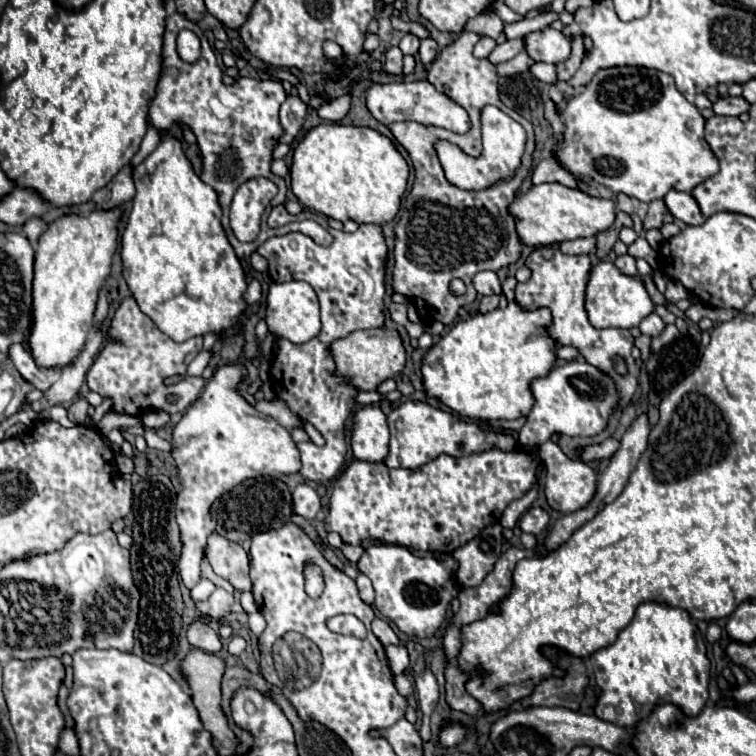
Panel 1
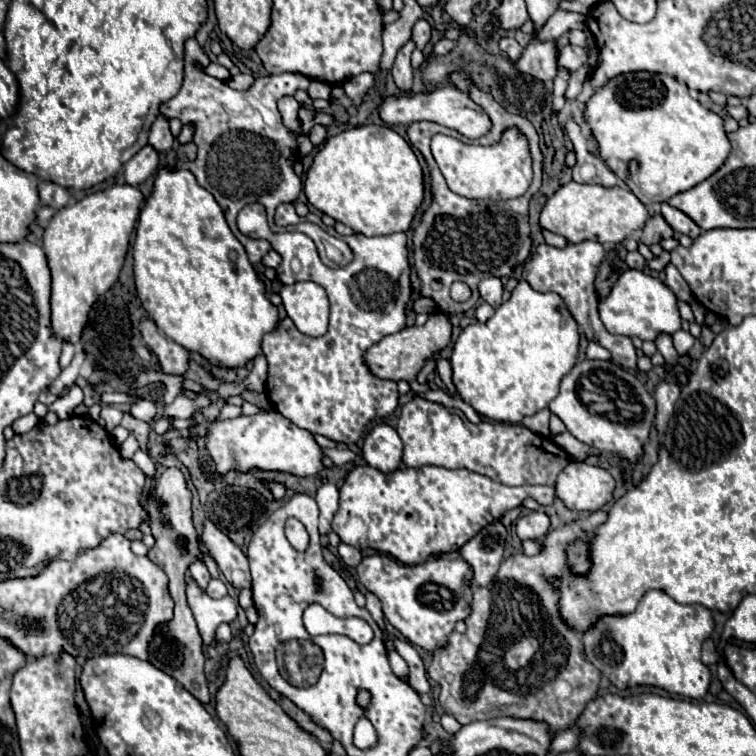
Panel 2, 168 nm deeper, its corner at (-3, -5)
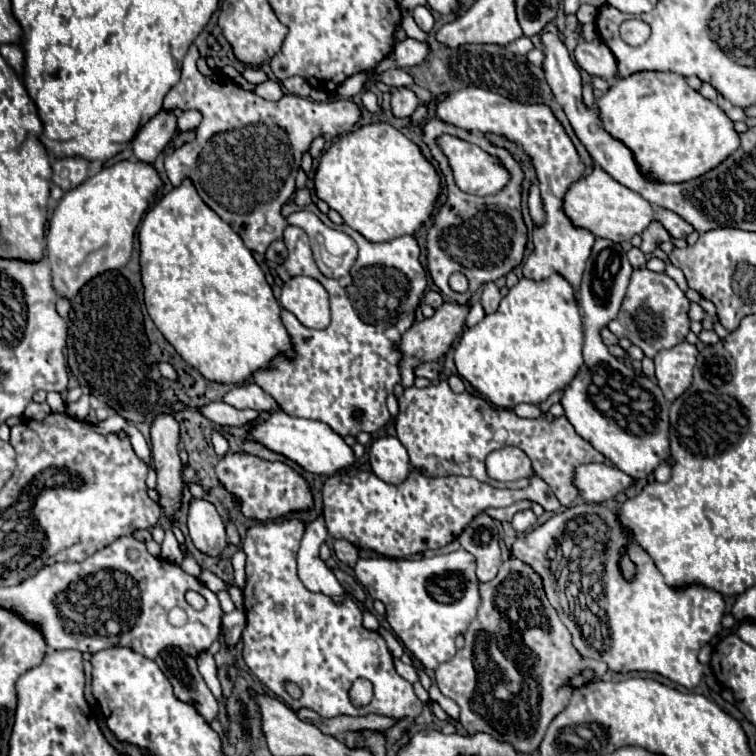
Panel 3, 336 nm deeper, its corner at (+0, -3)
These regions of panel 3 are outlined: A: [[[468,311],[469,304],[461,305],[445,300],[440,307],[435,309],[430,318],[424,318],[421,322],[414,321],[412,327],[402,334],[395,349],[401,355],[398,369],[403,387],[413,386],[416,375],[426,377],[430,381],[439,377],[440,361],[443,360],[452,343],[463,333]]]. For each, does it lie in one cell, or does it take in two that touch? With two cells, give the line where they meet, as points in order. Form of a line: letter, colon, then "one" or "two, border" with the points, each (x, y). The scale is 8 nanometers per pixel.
A: two, border (439, 361), (430, 360), (421, 363), (414, 370), (416, 374)

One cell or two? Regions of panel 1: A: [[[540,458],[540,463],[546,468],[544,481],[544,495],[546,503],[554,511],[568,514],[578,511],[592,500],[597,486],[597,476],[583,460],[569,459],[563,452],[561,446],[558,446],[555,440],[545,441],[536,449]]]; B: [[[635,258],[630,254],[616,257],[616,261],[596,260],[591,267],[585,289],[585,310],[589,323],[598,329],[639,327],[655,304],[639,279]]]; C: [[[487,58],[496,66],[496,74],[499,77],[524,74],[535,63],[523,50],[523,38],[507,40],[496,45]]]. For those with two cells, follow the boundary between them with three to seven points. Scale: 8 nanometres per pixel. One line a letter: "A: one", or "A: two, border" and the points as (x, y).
A: one
B: two, border (614, 263), (624, 274), (638, 278)
C: two, border (522, 49), (512, 58), (494, 65)

